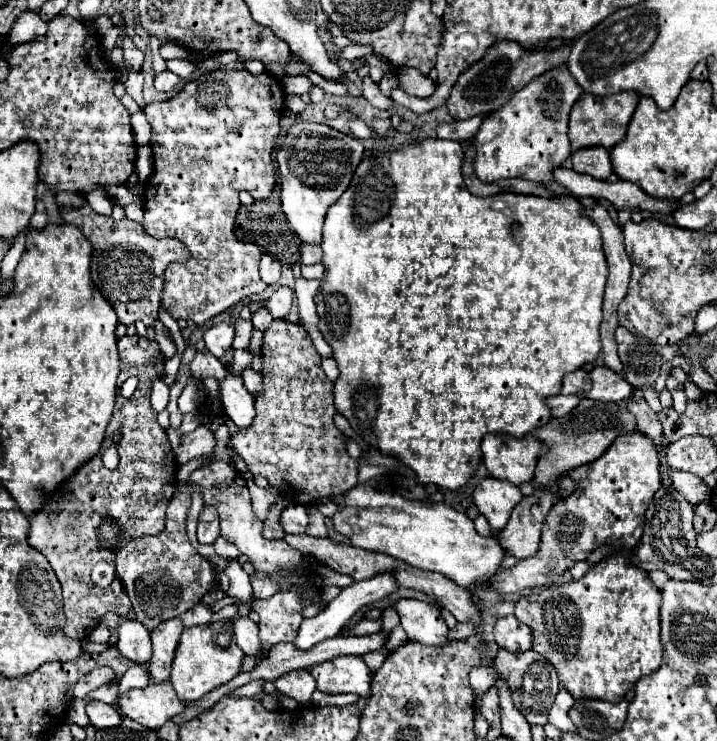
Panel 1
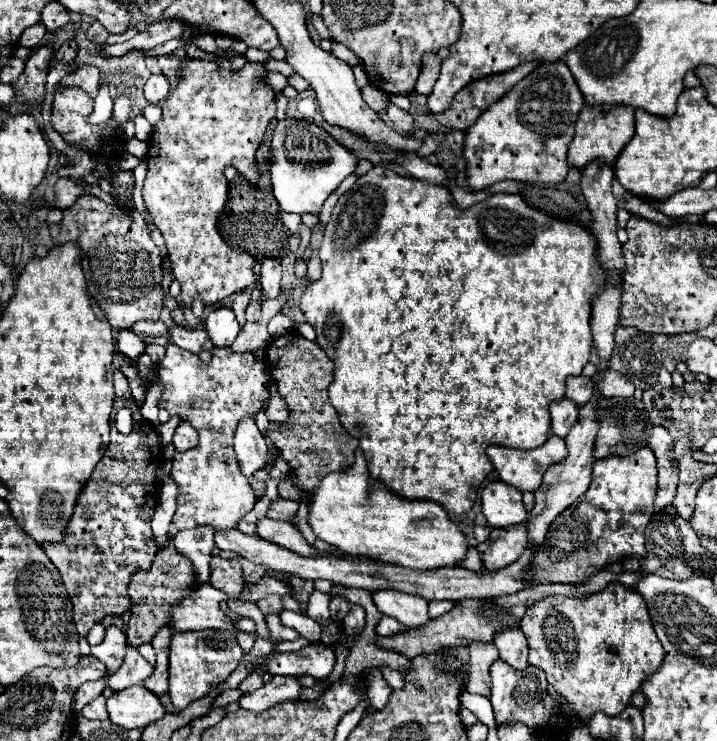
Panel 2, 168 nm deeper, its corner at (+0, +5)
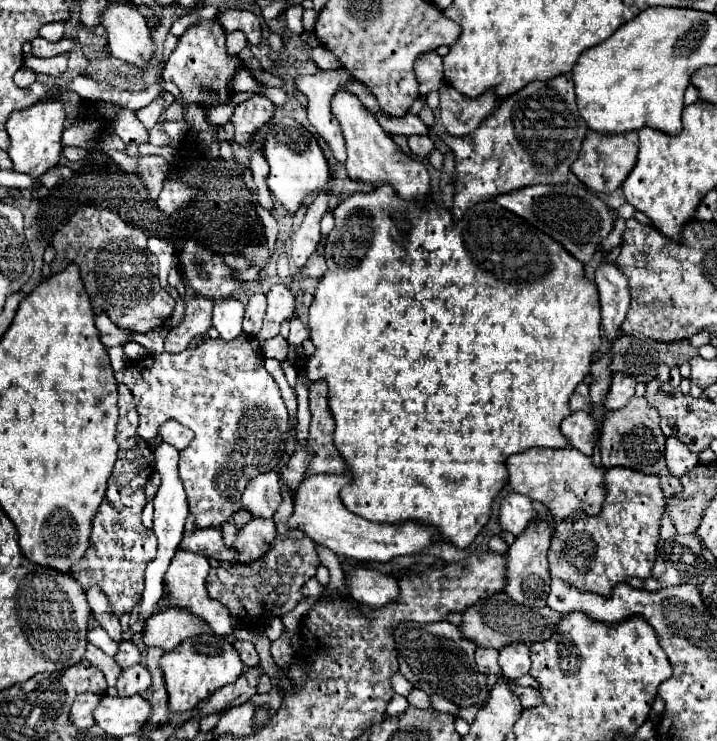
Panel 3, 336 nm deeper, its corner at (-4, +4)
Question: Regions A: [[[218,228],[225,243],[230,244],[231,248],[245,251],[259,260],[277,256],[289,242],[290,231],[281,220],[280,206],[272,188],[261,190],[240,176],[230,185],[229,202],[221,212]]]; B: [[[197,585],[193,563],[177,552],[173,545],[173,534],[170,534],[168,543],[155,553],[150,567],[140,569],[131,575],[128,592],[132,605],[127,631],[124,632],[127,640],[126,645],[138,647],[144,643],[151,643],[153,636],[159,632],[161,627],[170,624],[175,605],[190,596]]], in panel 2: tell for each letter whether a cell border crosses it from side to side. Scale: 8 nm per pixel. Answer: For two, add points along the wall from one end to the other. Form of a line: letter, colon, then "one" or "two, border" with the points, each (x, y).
A: one
B: one

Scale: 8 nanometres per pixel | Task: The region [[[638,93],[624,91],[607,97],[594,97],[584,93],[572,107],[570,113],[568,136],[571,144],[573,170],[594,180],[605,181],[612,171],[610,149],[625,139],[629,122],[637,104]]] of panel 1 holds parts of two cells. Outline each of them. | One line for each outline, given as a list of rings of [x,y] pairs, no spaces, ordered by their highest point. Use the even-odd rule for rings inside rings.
[[[624,91],[607,97],[594,97],[590,93],[584,93],[572,107],[570,113],[568,136],[571,144],[571,152],[589,147],[604,147],[612,149],[614,145],[625,139],[629,122],[637,104],[640,101],[638,93]]]
[[[589,147],[579,149],[571,155],[573,170],[594,180],[605,181],[612,171],[610,150],[604,147]]]

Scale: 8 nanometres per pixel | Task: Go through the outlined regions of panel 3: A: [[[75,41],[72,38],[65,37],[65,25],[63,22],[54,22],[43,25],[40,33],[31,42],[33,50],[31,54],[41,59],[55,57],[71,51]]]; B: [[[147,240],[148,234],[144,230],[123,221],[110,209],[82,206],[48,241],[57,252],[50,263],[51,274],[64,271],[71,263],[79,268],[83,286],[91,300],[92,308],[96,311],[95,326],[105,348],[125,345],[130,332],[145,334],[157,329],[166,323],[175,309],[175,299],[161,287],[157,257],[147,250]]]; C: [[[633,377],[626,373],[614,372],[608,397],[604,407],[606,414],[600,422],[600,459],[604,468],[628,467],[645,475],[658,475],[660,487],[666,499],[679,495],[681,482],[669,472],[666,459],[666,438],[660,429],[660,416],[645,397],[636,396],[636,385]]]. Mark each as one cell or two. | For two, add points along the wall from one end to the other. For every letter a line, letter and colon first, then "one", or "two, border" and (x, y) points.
A: two, border (38, 36), (40, 35), (52, 42), (64, 38)
B: two, border (96, 311), (103, 312), (115, 324), (130, 331)
C: two, border (635, 396), (623, 406), (606, 412)

